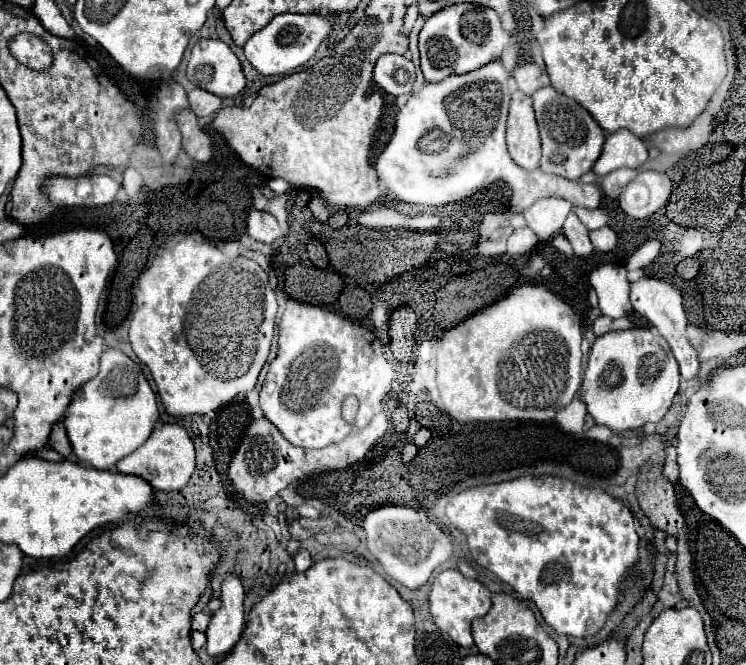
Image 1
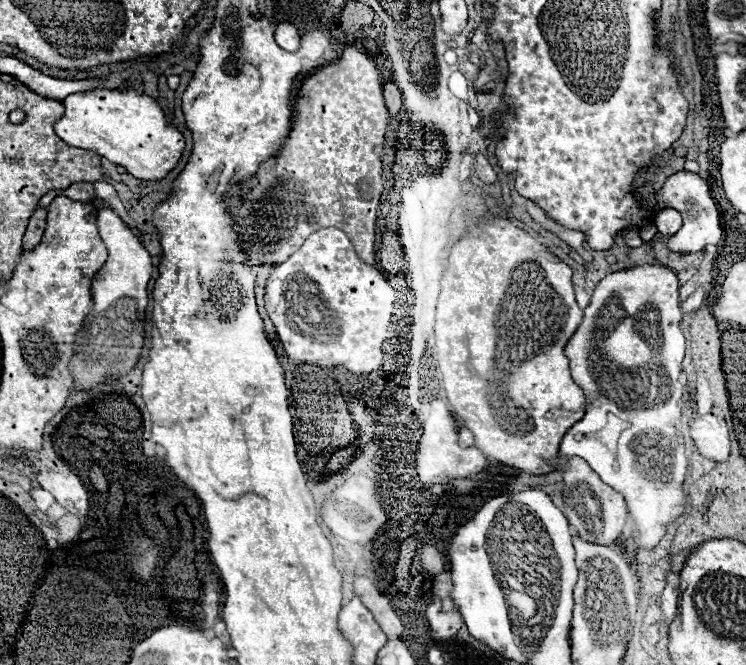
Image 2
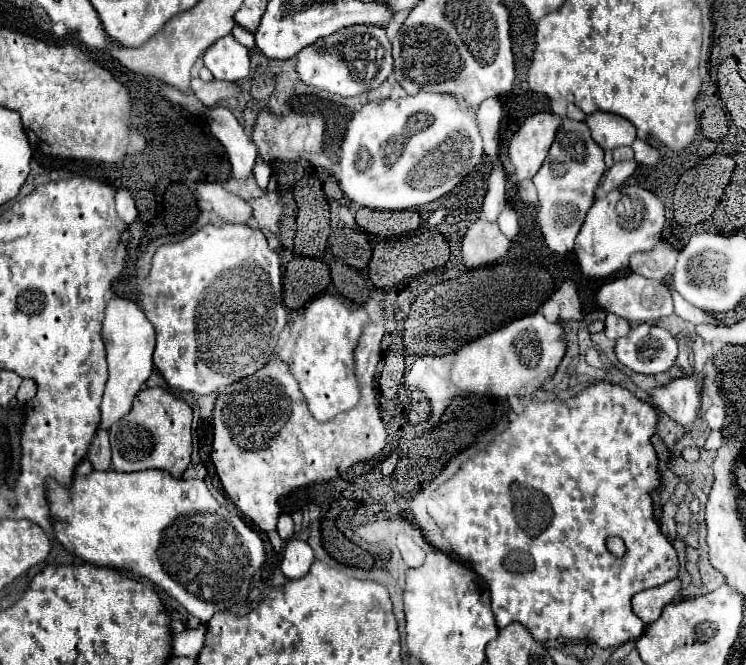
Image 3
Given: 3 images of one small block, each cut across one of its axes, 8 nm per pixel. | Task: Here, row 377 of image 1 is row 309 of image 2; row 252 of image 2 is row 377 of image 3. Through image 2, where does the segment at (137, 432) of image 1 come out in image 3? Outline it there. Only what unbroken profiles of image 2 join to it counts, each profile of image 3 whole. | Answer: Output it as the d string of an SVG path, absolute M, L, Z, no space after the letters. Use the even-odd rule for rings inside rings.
M112 298L106 306L106 318L102 326L102 338L106 346L106 360L108 360L108 382L102 398L102 420L100 428L108 430L114 422L118 422L124 414L130 412L132 400L142 388L142 384L150 378L152 366L152 352L154 352L154 326L140 310L140 306L132 300Z

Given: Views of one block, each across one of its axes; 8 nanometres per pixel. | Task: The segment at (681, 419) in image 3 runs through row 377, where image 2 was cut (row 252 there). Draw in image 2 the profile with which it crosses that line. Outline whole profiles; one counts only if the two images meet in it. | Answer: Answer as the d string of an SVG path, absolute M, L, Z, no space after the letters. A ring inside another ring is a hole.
M676 172L672 174L664 188L660 190L660 196L656 196L656 200L662 204L660 208L676 208L680 214L688 216L692 214L692 224L688 224L688 220L682 224L682 228L672 236L668 238L668 248L674 250L674 252L698 252L702 248L706 248L708 244L718 244L720 238L723 236L723 228L720 221L720 212L710 196L710 188L706 184L704 178L700 178L698 174L694 172ZM680 206L686 206L686 208L680 208ZM718 226L718 228L716 228Z

